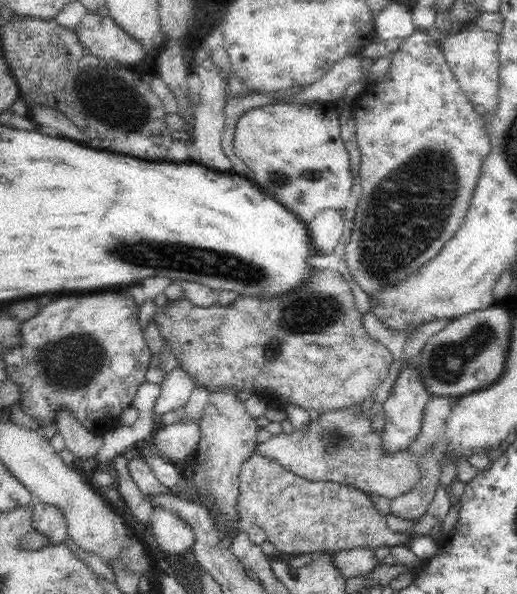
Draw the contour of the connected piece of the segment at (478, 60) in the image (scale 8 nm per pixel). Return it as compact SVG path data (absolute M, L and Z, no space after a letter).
M468 23L458 27L455 34L447 36L438 44L453 77L466 92L471 104L479 105L489 114L494 114L498 107L499 40L500 36L497 33L481 30L475 24Z

